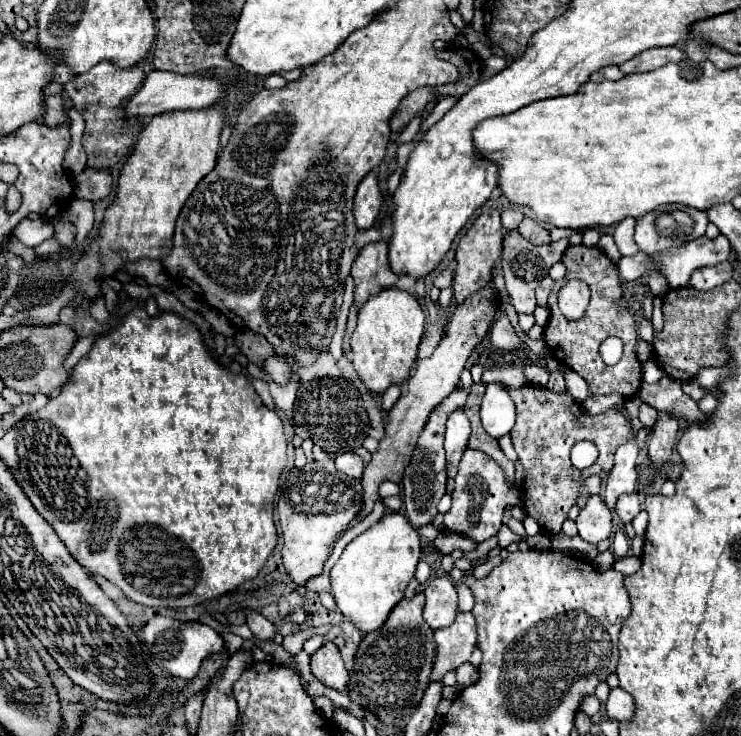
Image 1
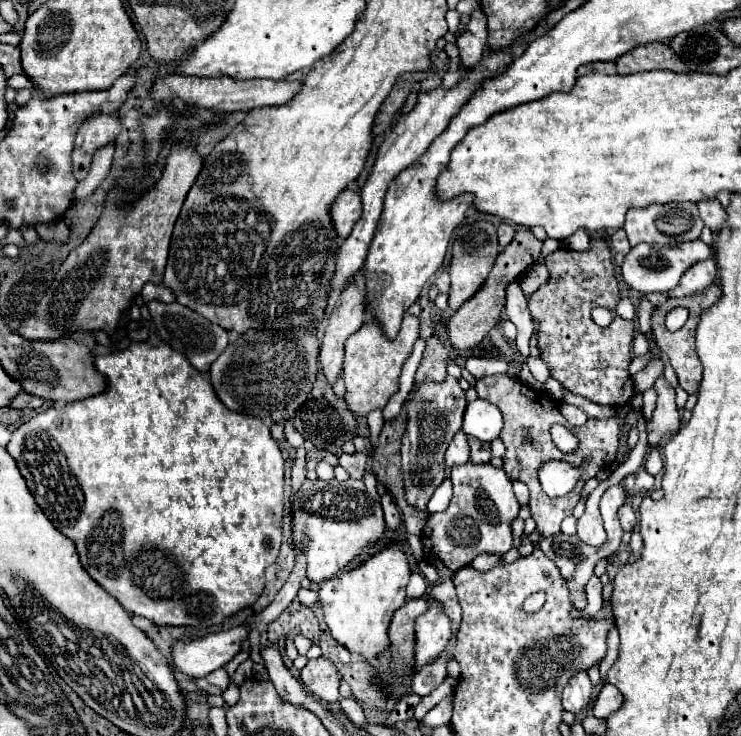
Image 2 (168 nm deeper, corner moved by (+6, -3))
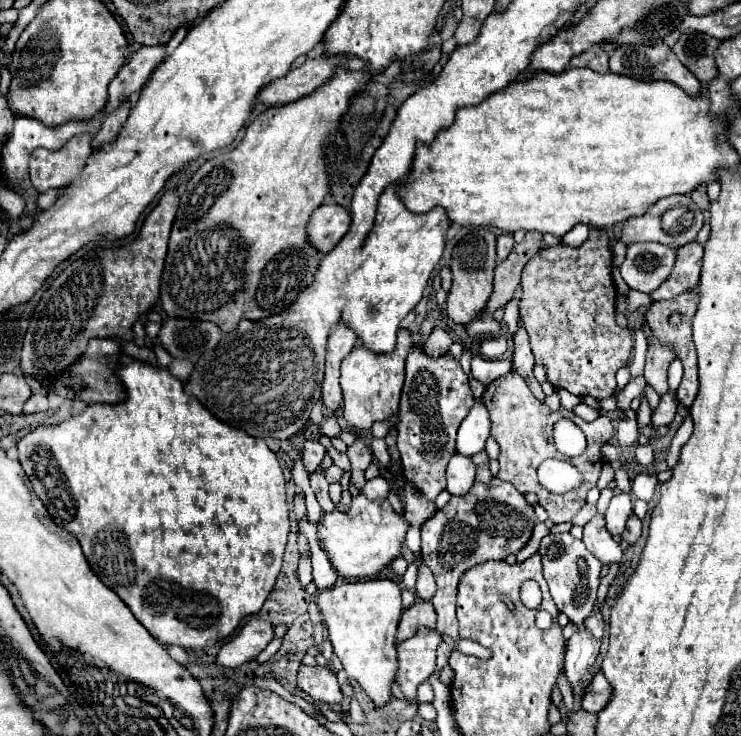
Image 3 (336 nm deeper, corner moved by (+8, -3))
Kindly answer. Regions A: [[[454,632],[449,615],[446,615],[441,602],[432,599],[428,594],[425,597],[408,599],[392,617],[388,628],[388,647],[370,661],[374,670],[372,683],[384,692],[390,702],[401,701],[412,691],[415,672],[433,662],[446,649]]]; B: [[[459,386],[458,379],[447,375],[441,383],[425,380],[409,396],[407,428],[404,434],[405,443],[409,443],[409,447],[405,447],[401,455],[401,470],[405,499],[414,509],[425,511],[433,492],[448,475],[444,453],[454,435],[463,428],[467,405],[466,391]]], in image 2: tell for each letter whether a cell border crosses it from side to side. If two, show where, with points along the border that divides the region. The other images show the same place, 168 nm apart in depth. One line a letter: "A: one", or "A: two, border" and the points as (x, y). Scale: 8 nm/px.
A: two, border (425, 597), (426, 609), (414, 621), (413, 668), (416, 671)
B: one

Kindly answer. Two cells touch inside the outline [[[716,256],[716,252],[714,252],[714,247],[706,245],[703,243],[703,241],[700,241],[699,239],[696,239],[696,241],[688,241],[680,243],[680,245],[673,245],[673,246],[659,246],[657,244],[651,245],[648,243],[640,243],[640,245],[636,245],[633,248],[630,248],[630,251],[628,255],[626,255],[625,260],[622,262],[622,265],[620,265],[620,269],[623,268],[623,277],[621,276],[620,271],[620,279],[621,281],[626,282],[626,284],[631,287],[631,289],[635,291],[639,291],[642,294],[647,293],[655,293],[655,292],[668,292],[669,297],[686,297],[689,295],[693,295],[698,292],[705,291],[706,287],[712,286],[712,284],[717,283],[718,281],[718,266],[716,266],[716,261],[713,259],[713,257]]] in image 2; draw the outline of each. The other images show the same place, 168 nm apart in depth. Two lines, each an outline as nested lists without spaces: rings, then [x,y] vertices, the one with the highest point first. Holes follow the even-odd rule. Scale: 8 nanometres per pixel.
[[[699,239],[673,246],[640,243],[640,245],[630,248],[628,255],[626,255],[622,265],[620,265],[620,269],[623,268],[623,277],[620,271],[620,279],[626,282],[631,289],[639,291],[642,294],[669,292],[679,284],[681,276],[694,263],[700,263],[701,261],[712,259],[715,256],[714,247],[706,245]]]
[[[712,258],[694,263],[688,271],[681,276],[679,284],[668,292],[669,297],[686,297],[698,292],[705,291],[706,287],[718,281],[718,266]]]

